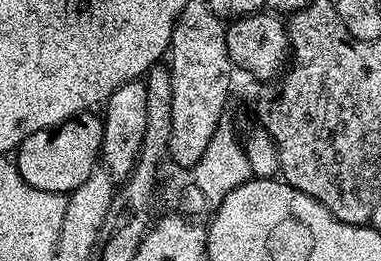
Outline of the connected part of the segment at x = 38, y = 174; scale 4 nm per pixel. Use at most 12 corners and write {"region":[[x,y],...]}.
{"region":[[83,113],[18,146],[20,177],[66,195],[99,166],[102,121]]}

